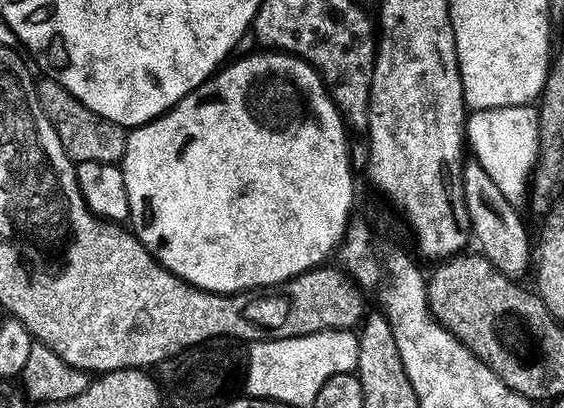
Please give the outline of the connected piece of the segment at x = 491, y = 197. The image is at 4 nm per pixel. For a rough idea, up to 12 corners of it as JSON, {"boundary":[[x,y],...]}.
{"boundary":[[476,161],[462,184],[473,242],[509,279],[532,267],[519,208]]}

